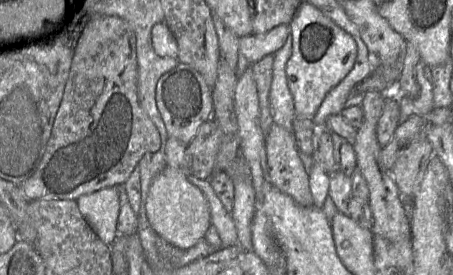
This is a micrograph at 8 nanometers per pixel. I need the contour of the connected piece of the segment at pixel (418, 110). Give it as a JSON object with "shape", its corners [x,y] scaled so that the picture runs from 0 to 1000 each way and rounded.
{"shape":[[[927,215],[918,240],[918,291],[927,309],[927,342],[907,356],[894,345],[879,345],[883,382],[881,451],[894,444],[914,418],[938,418],[954,404],[956,378],[956,309],[936,273],[938,225]]]}

